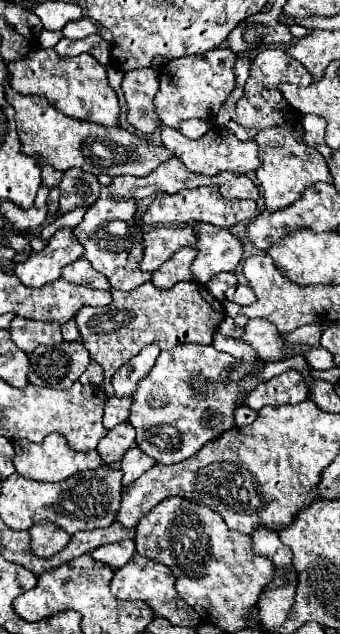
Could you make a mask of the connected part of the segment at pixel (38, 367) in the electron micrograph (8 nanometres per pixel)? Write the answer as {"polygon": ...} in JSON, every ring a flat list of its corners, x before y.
{"polygon":[[61,342,37,348,29,354,29,382,47,388,69,388,89,366,87,348,77,342]]}

